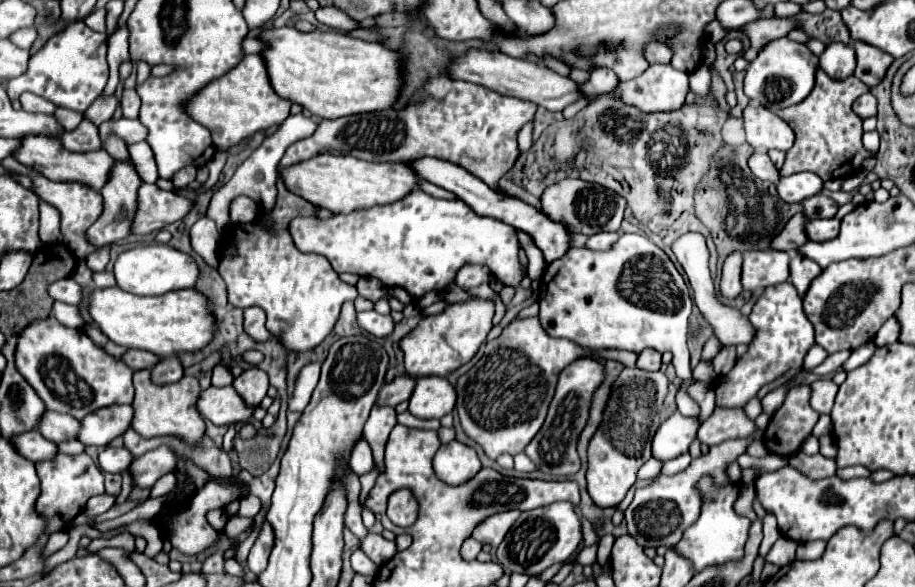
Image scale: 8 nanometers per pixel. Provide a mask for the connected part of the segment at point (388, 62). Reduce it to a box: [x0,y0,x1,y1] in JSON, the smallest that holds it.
[259,26,401,118]

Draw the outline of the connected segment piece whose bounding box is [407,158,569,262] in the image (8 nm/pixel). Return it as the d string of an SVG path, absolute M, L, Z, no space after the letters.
M419 158L413 162L407 162L409 168L423 180L437 184L449 192L453 192L459 200L463 200L465 204L469 204L479 216L491 216L497 218L517 230L527 232L537 248L543 252L547 262L553 262L557 258L563 258L563 254L569 250L569 232L565 228L561 228L559 224L555 224L553 220L547 218L547 214L535 210L533 206L529 206L527 202L519 200L519 198L511 198L511 196L503 196L503 194L493 194L493 190L489 190L483 182L477 182L477 178L473 178L473 174L465 174L465 170L461 170L461 166L453 166L451 162L441 162L437 158Z

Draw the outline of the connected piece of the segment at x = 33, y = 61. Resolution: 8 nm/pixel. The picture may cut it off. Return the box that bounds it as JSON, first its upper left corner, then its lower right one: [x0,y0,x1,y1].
[7,22,109,114]

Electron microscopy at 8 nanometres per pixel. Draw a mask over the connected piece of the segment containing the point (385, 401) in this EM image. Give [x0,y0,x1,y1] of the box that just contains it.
[377,376,415,406]

